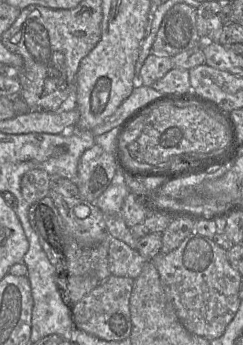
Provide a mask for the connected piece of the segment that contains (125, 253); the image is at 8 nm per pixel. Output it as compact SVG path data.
M112 238L108 250L108 265L112 275L129 277L135 280L146 263L137 250L129 247L125 242Z

